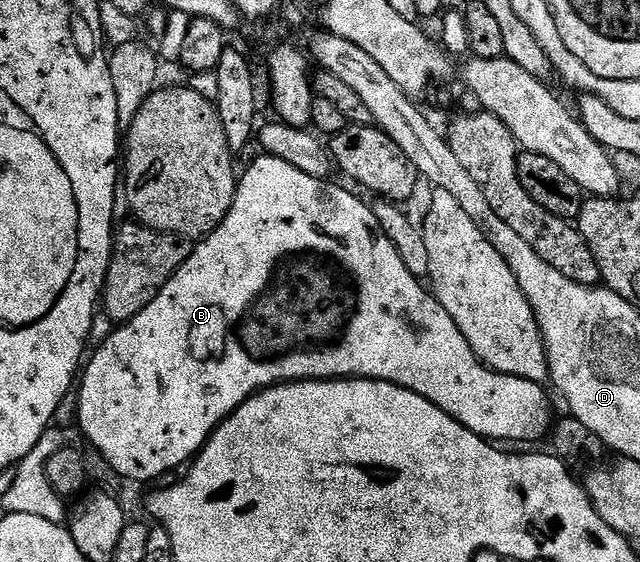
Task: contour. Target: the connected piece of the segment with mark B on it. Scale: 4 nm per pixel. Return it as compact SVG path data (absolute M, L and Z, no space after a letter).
M264 154L258 157L246 172L240 173L237 193L227 218L223 218L220 226L194 247L185 265L170 278L167 286L163 286L161 293L134 320L124 321L120 326L114 327L103 346L96 349L92 353L93 357L90 355L84 365L83 375L79 380L81 393L77 396L77 420L81 423L81 432L89 439L88 443L97 448L103 458L111 462L111 466L115 466L122 478L126 481L157 480L160 476L175 471L180 464L188 465L205 447L205 442L212 436L213 431L243 401L257 395L263 388L299 380L386 380L427 398L435 406L439 406L439 410L458 420L464 428L490 442L541 440L550 435L554 416L549 409L549 396L544 392L546 389L518 376L494 372L477 359L467 338L463 338L459 326L455 326L451 314L447 314L447 310L443 310L432 291L407 270L399 256L399 250L379 230L374 209L366 201L347 193L340 183L311 178L311 174L295 170L295 166L290 166L281 158Z

